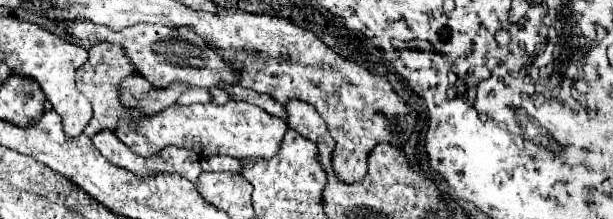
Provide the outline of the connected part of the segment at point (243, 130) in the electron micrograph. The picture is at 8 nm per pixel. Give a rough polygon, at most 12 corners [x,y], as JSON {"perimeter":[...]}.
{"perimeter":[[248,102],[120,116],[136,154],[272,158],[286,122]]}

